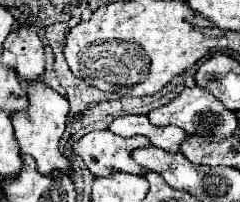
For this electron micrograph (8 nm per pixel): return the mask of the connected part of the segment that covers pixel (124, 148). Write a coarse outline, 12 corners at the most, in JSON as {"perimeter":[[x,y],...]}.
{"perimeter":[[109,129],[83,135],[73,151],[101,177],[111,169],[145,173],[131,151],[143,135],[117,137]]}

